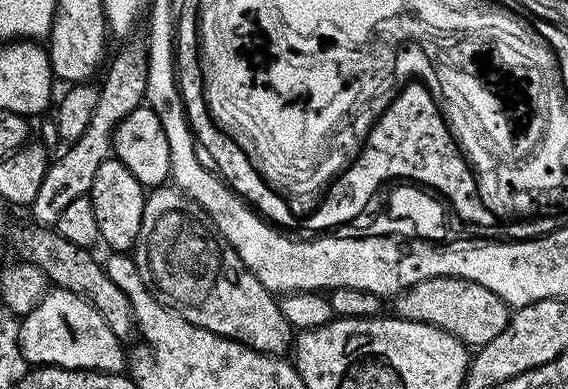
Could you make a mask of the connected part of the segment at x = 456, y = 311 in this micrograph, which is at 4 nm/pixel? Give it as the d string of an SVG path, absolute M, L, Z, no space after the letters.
M432 277L423 279L419 283L412 285L410 289L403 289L392 298L392 312L405 321L418 321L439 327L451 335L455 335L466 346L480 347L491 342L495 336L499 335L504 328L508 327L511 316L511 306L504 301L495 291L487 291L483 283L475 283L466 277Z

